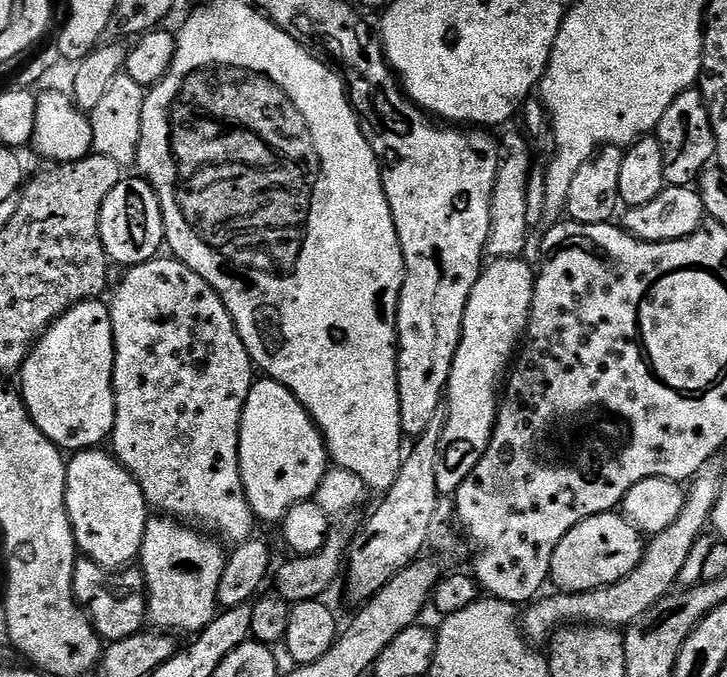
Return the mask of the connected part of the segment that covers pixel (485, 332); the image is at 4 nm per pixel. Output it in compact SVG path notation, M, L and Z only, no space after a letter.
M497 257L490 263L467 300L462 338L448 379L445 422L434 470L435 486L442 496L455 495L458 486L470 476L488 449L500 401L498 381L501 383L505 379L515 350L528 327L532 308L533 267L519 257Z

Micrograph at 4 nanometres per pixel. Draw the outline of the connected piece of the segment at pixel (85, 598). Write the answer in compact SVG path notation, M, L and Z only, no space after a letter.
M80 558L76 561L72 589L101 641L111 642L130 638L145 627L148 598L144 586L144 573L139 567L128 566L123 570L109 570L95 564L93 560Z

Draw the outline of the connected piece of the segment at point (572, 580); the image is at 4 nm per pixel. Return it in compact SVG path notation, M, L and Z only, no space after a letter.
M610 511L591 516L578 522L578 526L574 526L558 542L552 555L551 583L556 583L560 587L557 589L564 594L608 588L639 566L645 547L645 537L623 515Z

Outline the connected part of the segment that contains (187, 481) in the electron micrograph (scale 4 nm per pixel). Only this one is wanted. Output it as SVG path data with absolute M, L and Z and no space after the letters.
M153 258L144 264L131 265L125 271L128 273L121 278L120 285L116 288L116 297L110 300L112 341L116 351L116 361L112 367L112 389L116 395L116 417L110 437L110 445L112 444L113 448L111 451L120 461L120 465L138 482L149 509L156 511L157 508L160 511L157 513L163 514L165 517L175 518L200 530L207 530L219 537L221 541L235 546L241 544L243 540L253 539L255 532L252 531L258 527L257 518L248 505L240 473L240 423L242 422L242 410L246 406L246 398L254 383L254 375L252 376L254 365L238 334L236 323L232 321L232 315L226 310L224 299L181 260L160 259Z

